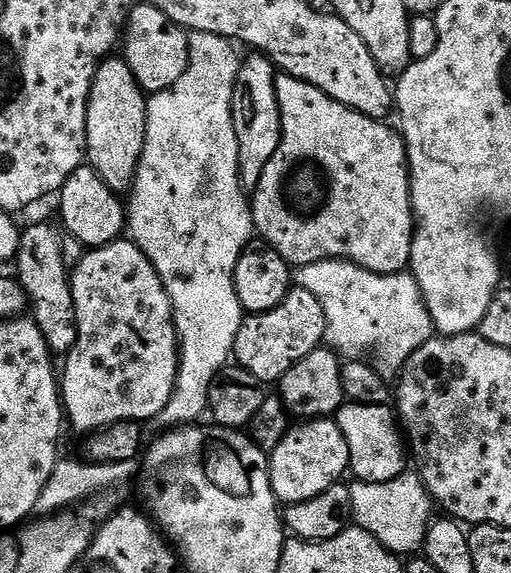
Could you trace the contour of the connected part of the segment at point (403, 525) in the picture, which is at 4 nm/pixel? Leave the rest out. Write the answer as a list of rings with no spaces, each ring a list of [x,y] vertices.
[[[403,472],[396,480],[384,484],[355,481],[350,486],[352,508],[350,509],[357,529],[368,532],[380,540],[380,544],[391,554],[405,556],[413,550],[421,551],[426,541],[432,515],[432,499],[426,491],[426,485],[414,472]]]

